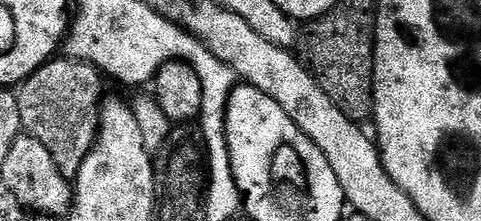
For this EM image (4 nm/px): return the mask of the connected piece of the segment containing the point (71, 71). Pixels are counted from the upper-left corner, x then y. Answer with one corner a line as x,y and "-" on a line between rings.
53,59
36,70
27,81
19,86
16,93
23,132
41,141
52,152
54,163
58,163
62,175
69,179
75,178
76,172
82,167
84,156
96,142
96,133
100,130
100,102
102,100
100,81
102,82
100,70
87,65
84,61

